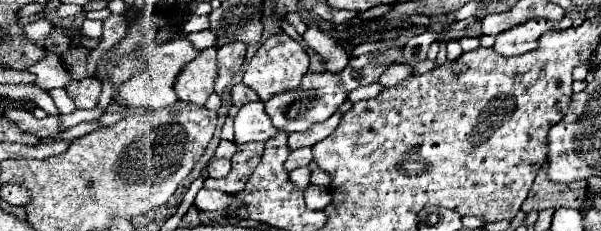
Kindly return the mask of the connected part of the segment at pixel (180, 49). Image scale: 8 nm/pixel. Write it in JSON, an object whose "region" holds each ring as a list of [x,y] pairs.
{"region":[[[174,39],[174,41],[168,41],[168,43],[160,43],[160,45],[144,47],[144,49],[136,51],[136,55],[148,63],[148,69],[138,71],[136,75],[132,75],[132,79],[128,79],[124,85],[118,87],[116,105],[148,107],[148,109],[162,109],[162,107],[172,105],[178,99],[174,89],[172,89],[174,79],[180,73],[180,69],[196,57],[196,53],[198,53],[198,49],[194,49],[186,39]]]}

